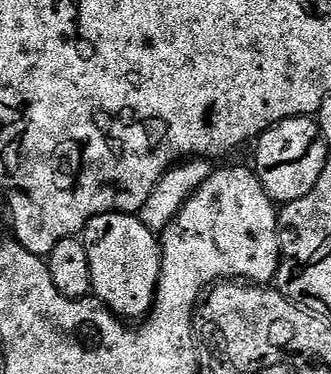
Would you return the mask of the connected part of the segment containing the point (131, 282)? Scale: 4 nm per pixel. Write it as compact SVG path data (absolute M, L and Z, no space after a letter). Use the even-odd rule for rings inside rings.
M107 212L95 216L84 227L82 239L90 258L95 299L125 321L136 322L147 317L156 303L156 288L160 285L160 241L157 233L147 228L139 215Z

